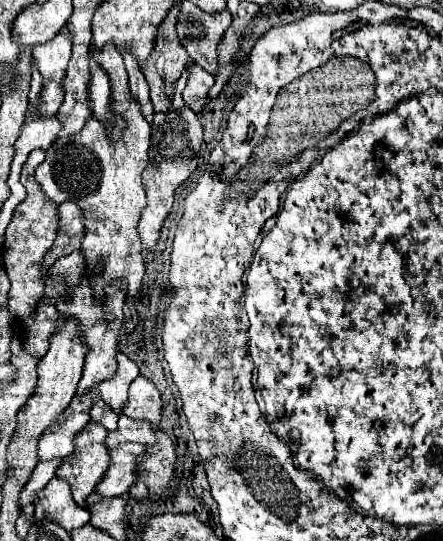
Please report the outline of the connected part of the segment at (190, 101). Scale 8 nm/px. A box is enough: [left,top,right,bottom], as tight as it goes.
[182,63,214,115]

